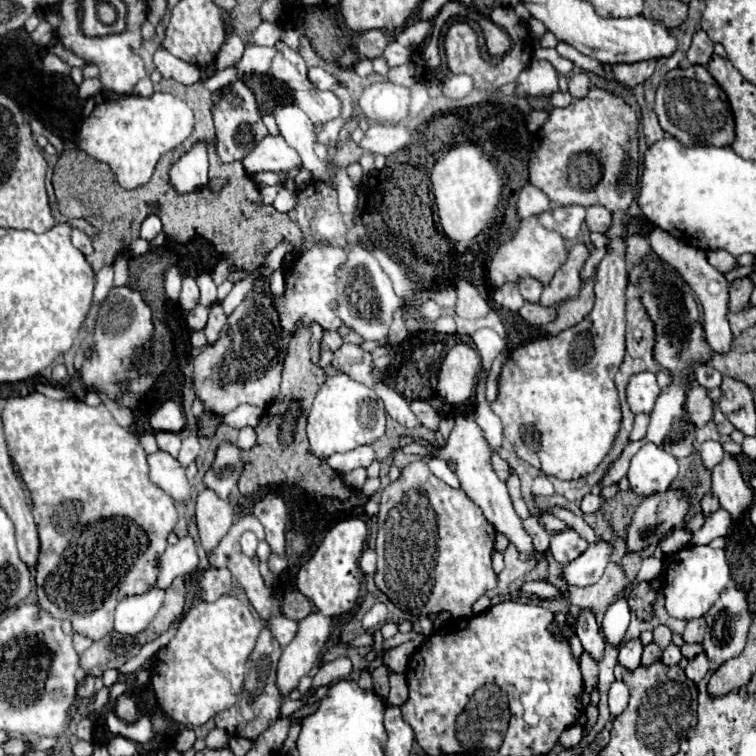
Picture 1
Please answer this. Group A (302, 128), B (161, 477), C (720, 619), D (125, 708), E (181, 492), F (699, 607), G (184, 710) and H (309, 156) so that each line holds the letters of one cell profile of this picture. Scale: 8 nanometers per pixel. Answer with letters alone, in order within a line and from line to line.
A H
B E
C
D
F
G

